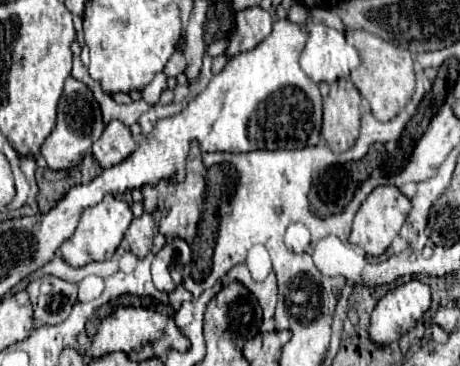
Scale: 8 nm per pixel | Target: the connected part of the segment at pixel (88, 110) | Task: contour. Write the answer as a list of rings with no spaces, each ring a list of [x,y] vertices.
[[[69,77],[65,81],[63,95],[59,99],[57,107],[57,123],[51,131],[51,135],[41,145],[41,155],[47,161],[49,169],[73,169],[81,163],[81,159],[91,151],[91,145],[97,137],[101,137],[105,125],[101,119],[99,103],[95,101],[93,93],[77,79]]]

